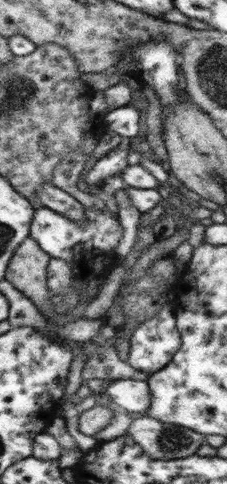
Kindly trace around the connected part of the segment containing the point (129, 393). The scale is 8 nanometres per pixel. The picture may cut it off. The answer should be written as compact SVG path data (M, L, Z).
M121 379L109 381L109 386L105 396L109 397L112 403L116 403L119 409L127 413L147 413L147 408L151 404L151 395L147 381L134 381L133 379Z

